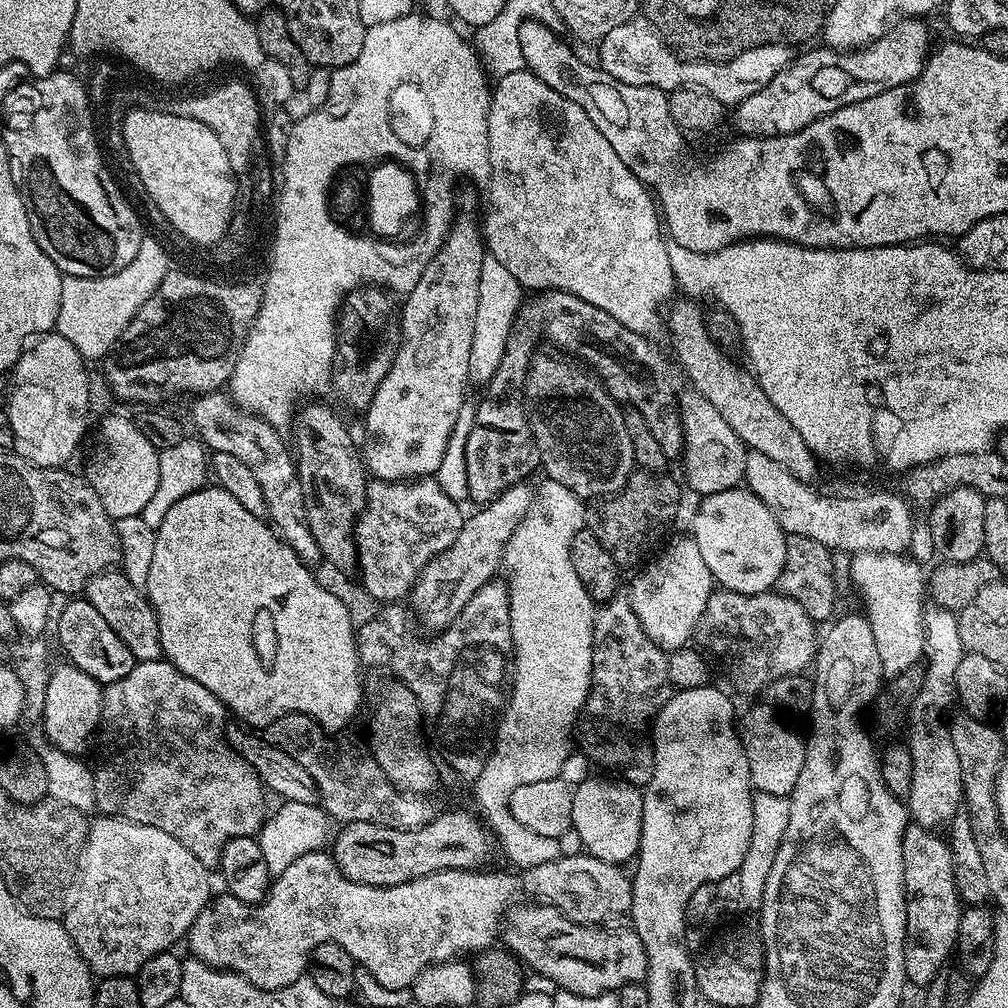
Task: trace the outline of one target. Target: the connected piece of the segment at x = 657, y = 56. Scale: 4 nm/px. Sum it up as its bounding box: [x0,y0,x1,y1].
[598,18,794,106]

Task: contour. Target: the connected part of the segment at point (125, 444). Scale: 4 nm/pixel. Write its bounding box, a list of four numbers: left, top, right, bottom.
[86,415,160,521]

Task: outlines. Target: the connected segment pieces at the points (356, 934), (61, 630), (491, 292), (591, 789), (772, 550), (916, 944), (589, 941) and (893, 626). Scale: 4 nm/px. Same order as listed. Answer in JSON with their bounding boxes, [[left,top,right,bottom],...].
[[186,851,512,992],[54,598,138,686],[468,258,522,382],[572,776,644,864],[690,486,786,594],[902,826,962,986],[502,902,647,996],[849,552,926,678]]

